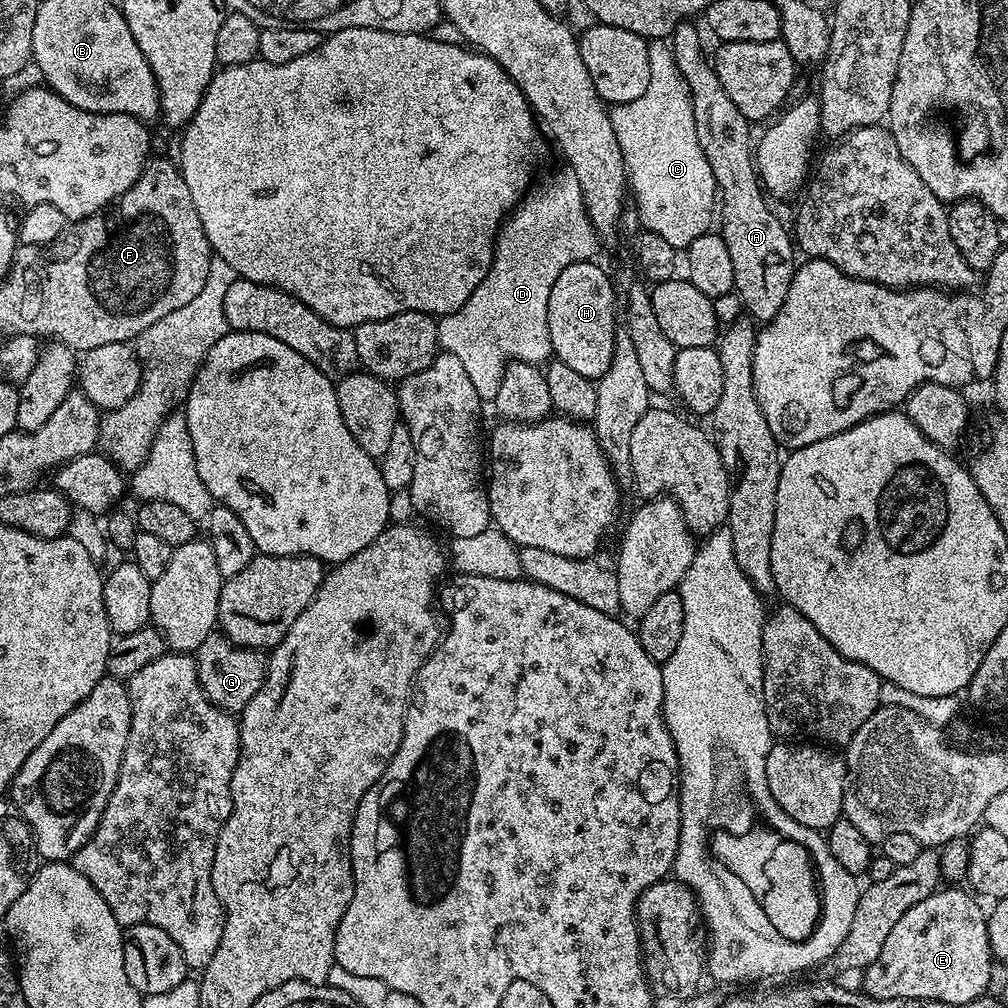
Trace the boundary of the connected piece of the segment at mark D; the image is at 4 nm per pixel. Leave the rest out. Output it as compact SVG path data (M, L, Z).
M561 170L557 176L552 176L548 184L540 189L529 191L524 199L512 209L510 215L500 225L492 250L492 265L486 278L462 302L456 312L439 317L436 333L440 339L439 347L443 351L454 354L458 362L470 374L470 383L478 390L481 401L495 401L498 386L502 386L504 369L514 360L527 364L543 365L552 356L552 343L546 310L550 306L550 286L574 262L592 260L595 257L598 237L593 228L588 211L584 209L582 194L578 182L567 171Z

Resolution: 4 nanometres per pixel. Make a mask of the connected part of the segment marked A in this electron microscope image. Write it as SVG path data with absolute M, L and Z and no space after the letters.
M682 23L672 31L672 57L692 96L698 146L702 146L702 154L706 154L706 162L710 162L710 170L716 179L718 235L726 242L726 250L730 250L736 283L734 291L740 295L744 311L751 319L767 322L782 310L782 302L786 302L790 282L798 267L794 236L789 229L788 232L784 229L783 222L772 213L773 205L766 199L754 163L754 136L752 140L752 132L748 129L751 128L750 121L738 106L734 106L730 94L722 90L713 61L704 60L704 44L700 41L699 30L692 24L695 23Z

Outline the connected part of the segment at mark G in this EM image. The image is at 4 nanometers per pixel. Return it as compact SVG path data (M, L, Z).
M213 630L198 646L194 653L198 682L206 694L208 701L224 712L239 714L245 706L262 690L264 679L268 673L268 662L263 651L254 648L239 648L232 644L219 631Z

